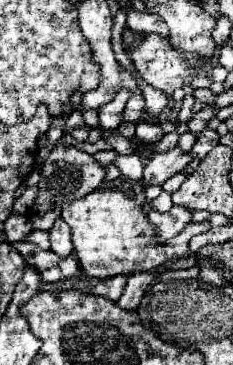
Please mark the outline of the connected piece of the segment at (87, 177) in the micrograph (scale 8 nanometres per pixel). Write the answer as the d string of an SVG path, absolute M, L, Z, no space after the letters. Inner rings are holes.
M55 145L55 149L51 151L51 155L47 157L47 161L41 167L41 181L39 181L39 191L37 191L37 199L31 207L31 223L33 229L43 229L49 231L53 221L59 217L59 207L65 201L71 199L79 199L91 191L95 191L101 183L105 181L105 167L99 165L93 155L71 147L71 145Z

